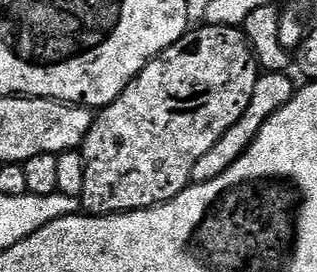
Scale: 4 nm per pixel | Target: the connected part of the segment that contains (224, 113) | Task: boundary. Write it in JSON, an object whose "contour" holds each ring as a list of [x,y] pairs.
{"contour":[[[201,25],[187,30],[176,44],[163,54],[157,54],[113,104],[97,111],[92,128],[80,147],[84,160],[84,192],[80,206],[87,215],[146,210],[172,200],[191,185],[196,160],[200,160],[200,156],[204,156],[204,152],[244,116],[244,108],[248,108],[248,100],[252,100],[260,73],[254,49],[237,26]]]}

